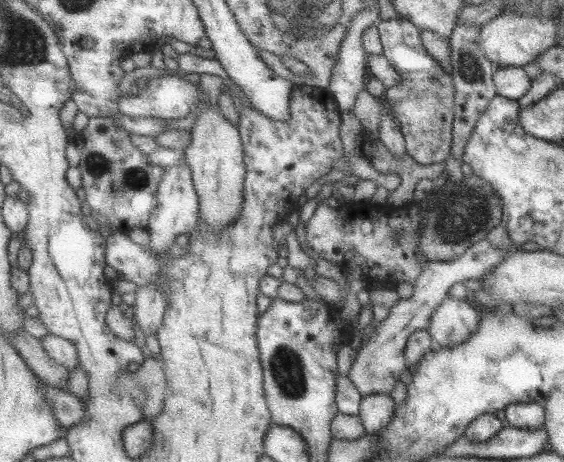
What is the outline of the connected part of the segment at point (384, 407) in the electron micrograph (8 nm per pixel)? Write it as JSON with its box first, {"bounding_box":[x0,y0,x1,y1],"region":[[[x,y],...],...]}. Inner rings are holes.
{"bounding_box":[359,394,395,434],"region":[[[373,394],[363,397],[359,408],[360,419],[363,419],[367,434],[376,434],[388,428],[394,418],[395,403],[391,395]]]}

